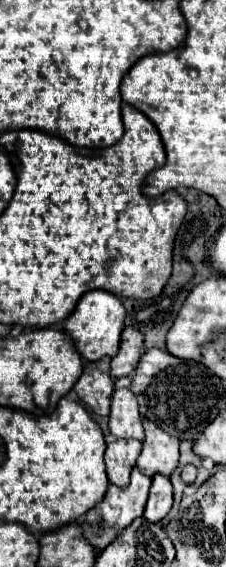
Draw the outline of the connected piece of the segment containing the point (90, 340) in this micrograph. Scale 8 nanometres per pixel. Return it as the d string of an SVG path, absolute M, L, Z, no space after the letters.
M88 291L88 295L82 295L72 315L64 321L62 331L68 333L70 341L74 343L82 359L98 361L104 355L108 357L116 355L120 345L120 331L124 329L124 319L126 319L126 309L116 295L108 291Z

